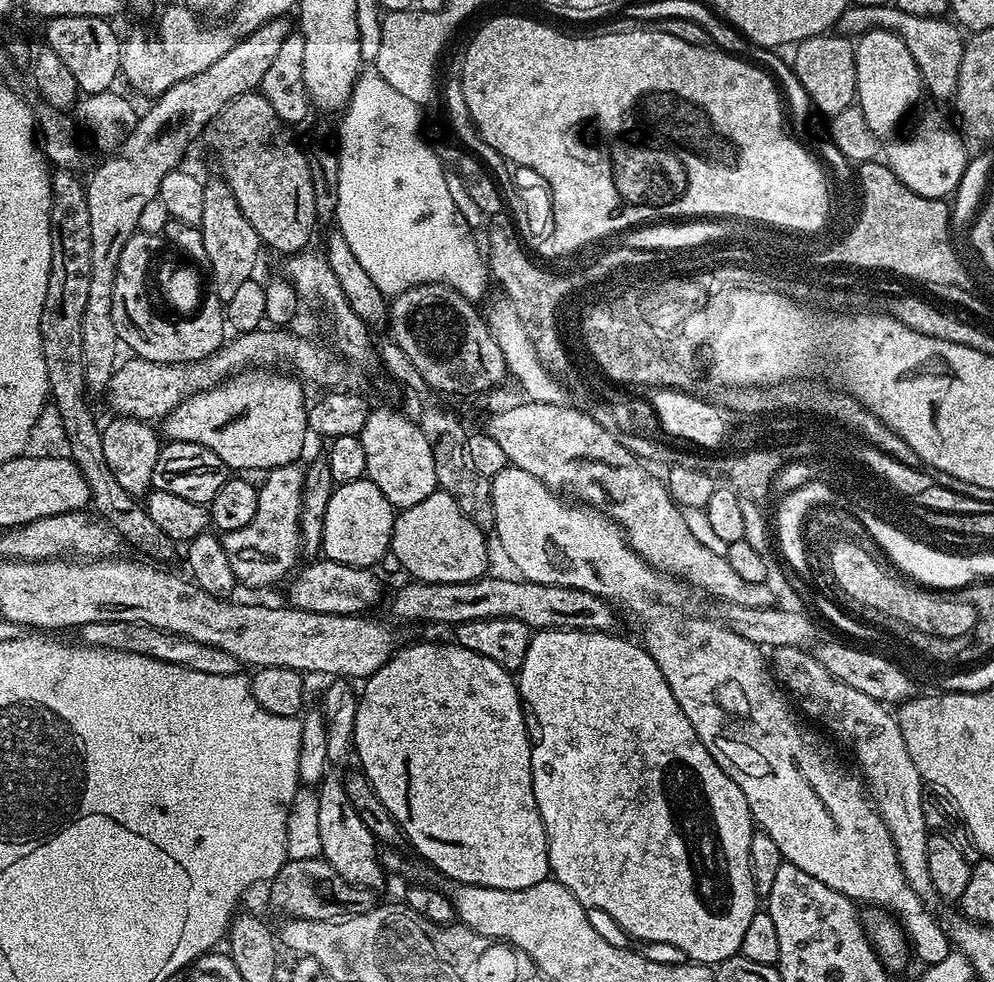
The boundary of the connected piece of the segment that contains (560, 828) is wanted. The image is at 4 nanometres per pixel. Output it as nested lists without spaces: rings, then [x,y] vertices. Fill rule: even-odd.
[[[557,628],[536,630],[532,633],[532,641],[526,650],[526,658],[522,662],[518,673],[518,687],[521,701],[526,705],[534,724],[534,719],[536,719],[536,724],[540,727],[540,737],[535,737],[532,746],[532,785],[534,786],[536,809],[540,812],[544,829],[548,835],[548,866],[555,880],[562,886],[566,886],[566,890],[570,890],[570,894],[574,894],[574,898],[578,898],[578,902],[583,904],[585,908],[593,913],[605,912],[626,935],[633,936],[636,940],[645,940],[648,944],[669,944],[670,947],[677,948],[680,952],[685,952],[688,955],[685,957],[689,961],[709,966],[715,966],[723,962],[723,960],[729,960],[732,956],[737,955],[742,946],[742,934],[746,934],[746,929],[750,926],[750,918],[754,918],[754,914],[758,911],[758,904],[756,904],[758,903],[758,897],[755,892],[754,882],[751,881],[750,876],[750,844],[754,833],[752,811],[746,802],[746,794],[742,794],[742,790],[738,790],[738,782],[731,780],[726,774],[726,770],[722,770],[722,766],[718,766],[718,762],[714,762],[710,750],[706,750],[706,746],[698,738],[694,726],[690,726],[690,718],[686,718],[686,714],[682,714],[682,706],[678,706],[678,698],[674,698],[674,690],[670,690],[666,678],[662,678],[662,670],[658,670],[658,662],[654,662],[652,655],[637,641],[635,644],[632,640],[623,640],[620,634],[583,632],[582,630],[558,630]]]

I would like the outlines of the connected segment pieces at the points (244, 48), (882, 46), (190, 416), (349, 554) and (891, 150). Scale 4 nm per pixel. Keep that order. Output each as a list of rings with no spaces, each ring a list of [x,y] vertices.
[[[287,19],[266,22],[245,36],[218,62],[214,62],[202,74],[186,78],[161,96],[155,97],[136,124],[136,129],[125,135],[119,152],[109,155],[86,180],[86,203],[90,210],[90,235],[93,261],[90,273],[90,291],[87,293],[86,310],[82,319],[82,359],[85,362],[87,391],[103,393],[108,387],[112,373],[118,367],[116,351],[122,348],[120,335],[114,326],[112,295],[118,274],[118,258],[138,231],[138,218],[146,202],[157,199],[162,178],[185,162],[184,155],[192,144],[192,136],[205,131],[217,114],[230,101],[260,87],[266,69],[272,65],[282,42],[286,42],[290,31]]]
[[[875,28],[864,32],[855,41],[856,49],[856,100],[860,113],[866,118],[870,130],[877,134],[892,132],[900,124],[900,119],[916,104],[922,93],[920,71],[906,50],[906,42],[893,32]]]
[[[237,374],[224,381],[223,384],[216,384],[213,388],[205,388],[202,392],[196,392],[190,398],[186,398],[177,406],[175,410],[165,416],[162,421],[164,432],[168,435],[169,441],[177,440],[178,442],[194,442],[206,446],[210,450],[214,450],[214,454],[218,454],[218,458],[222,458],[222,462],[226,462],[226,466],[230,470],[237,470],[242,467],[266,467],[269,469],[277,468],[278,466],[286,466],[287,464],[295,464],[301,458],[300,451],[304,448],[304,439],[310,436],[308,431],[308,409],[309,405],[304,404],[305,385],[301,383],[295,375],[284,374],[288,376],[252,376],[256,374]]]
[[[370,479],[336,484],[324,515],[322,552],[327,559],[355,568],[372,568],[392,547],[392,531],[397,513],[392,503]]]
[[[926,113],[909,140],[896,140],[889,148],[887,145],[886,163],[893,176],[914,190],[914,194],[922,194],[922,198],[944,200],[951,197],[962,180],[970,159],[970,151],[964,145],[965,137],[953,128],[948,128],[947,122],[938,113]]]

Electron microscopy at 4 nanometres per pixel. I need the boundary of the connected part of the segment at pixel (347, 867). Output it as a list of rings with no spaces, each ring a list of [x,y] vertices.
[[[333,770],[325,771],[324,779],[318,785],[318,834],[322,838],[322,856],[346,882],[357,884],[359,888],[379,890],[384,884],[386,873],[380,863],[378,841],[366,828],[346,792],[342,776]]]

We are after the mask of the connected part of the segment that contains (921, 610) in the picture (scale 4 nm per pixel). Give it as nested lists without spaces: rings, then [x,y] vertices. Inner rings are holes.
[[[843,543],[831,554],[831,561],[835,565],[836,576],[839,576],[841,584],[864,610],[874,608],[880,616],[898,619],[906,622],[907,626],[913,627],[914,630],[920,630],[922,634],[934,634],[940,638],[972,636],[975,633],[976,611],[974,606],[970,606],[970,602],[960,599],[956,594],[943,595],[941,591],[905,582],[896,574],[891,576],[859,543]]]

